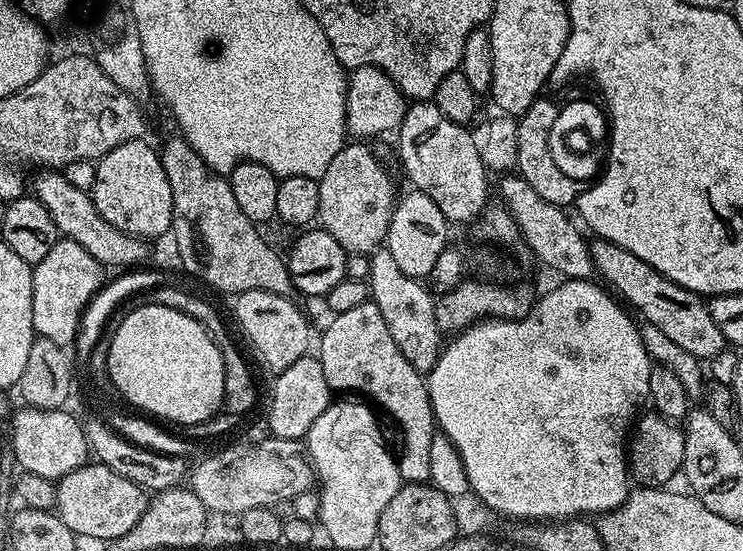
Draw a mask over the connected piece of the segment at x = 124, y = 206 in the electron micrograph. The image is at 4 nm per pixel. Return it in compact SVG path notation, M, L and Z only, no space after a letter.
M147 139L131 140L110 150L96 164L96 181L90 193L96 208L118 230L131 236L153 238L169 231L172 227L172 191L166 170L160 161L160 153L147 144Z

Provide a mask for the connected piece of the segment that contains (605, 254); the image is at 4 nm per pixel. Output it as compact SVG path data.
M596 238L591 241L590 247L595 275L621 301L624 301L629 309L635 312L636 308L637 313L635 312L635 315L643 323L652 323L658 327L675 345L688 350L690 354L696 356L701 362L711 362L718 353L725 351L726 341L722 330L718 326L718 322L714 322L714 318L710 318L707 303L701 297L697 296L696 293L686 290L674 282L670 282L670 278L666 278L661 272L654 270L646 262L642 262L642 258L638 258L638 254L630 254L630 250L622 250L622 246L618 246L614 242Z

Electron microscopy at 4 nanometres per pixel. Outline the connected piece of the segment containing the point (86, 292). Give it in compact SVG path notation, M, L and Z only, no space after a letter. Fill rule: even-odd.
M57 238L50 254L32 269L32 317L39 338L50 338L58 346L71 349L86 306L106 283L106 269L78 242ZM105 275L105 276L104 276Z

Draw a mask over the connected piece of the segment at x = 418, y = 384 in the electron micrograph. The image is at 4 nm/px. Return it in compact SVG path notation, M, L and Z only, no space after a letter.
M373 302L363 304L362 306L354 306L354 310L346 310L345 312L337 312L331 317L332 321L324 328L324 333L319 333L318 344L320 340L320 352L318 351L318 358L322 362L322 370L326 370L326 382L334 390L340 390L340 388L349 388L352 392L365 392L369 396L369 401L377 400L394 419L400 423L400 432L404 435L404 449L398 452L398 463L400 465L400 478L401 481L410 484L426 484L433 479L432 477L432 435L437 435L438 425L436 423L436 415L432 413L432 403L430 402L430 394L428 393L428 385L425 377L421 372L416 370L414 366L406 360L402 351L398 350L398 345L394 342L394 338L391 337L390 329L386 326L386 321L382 318L382 314L379 312L379 308Z

